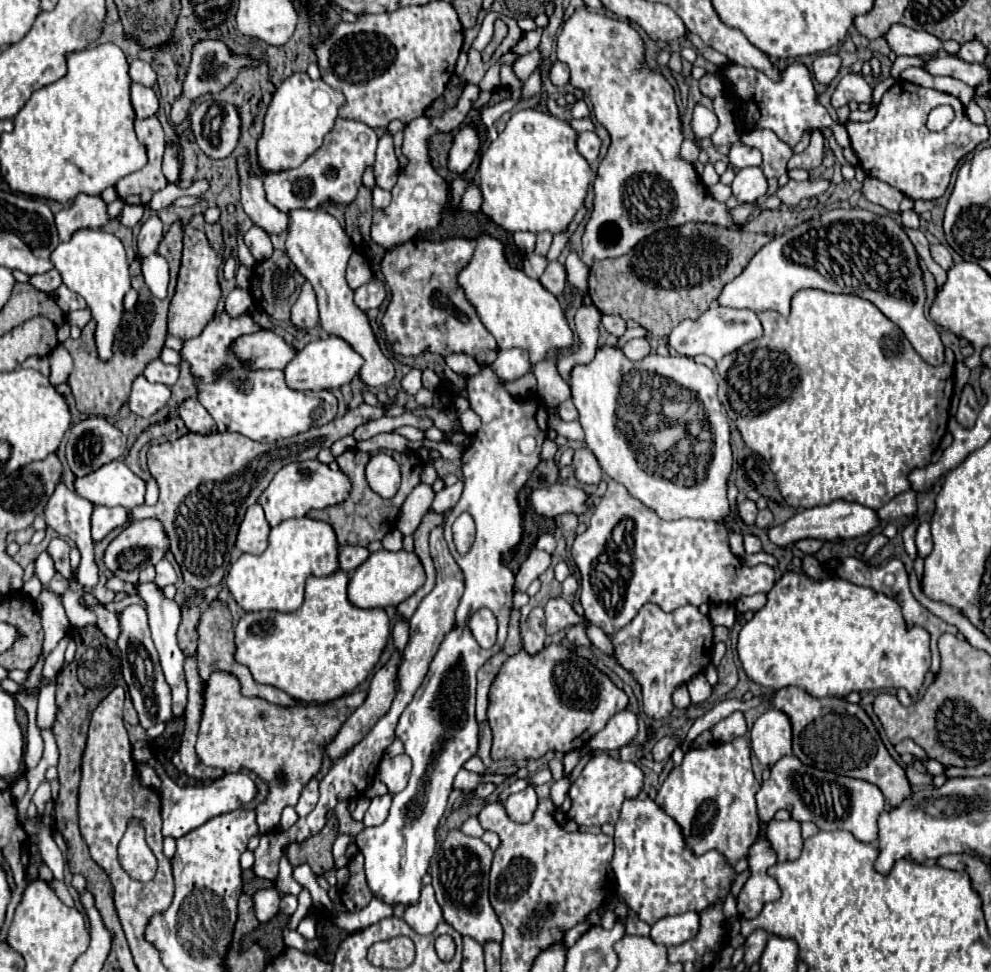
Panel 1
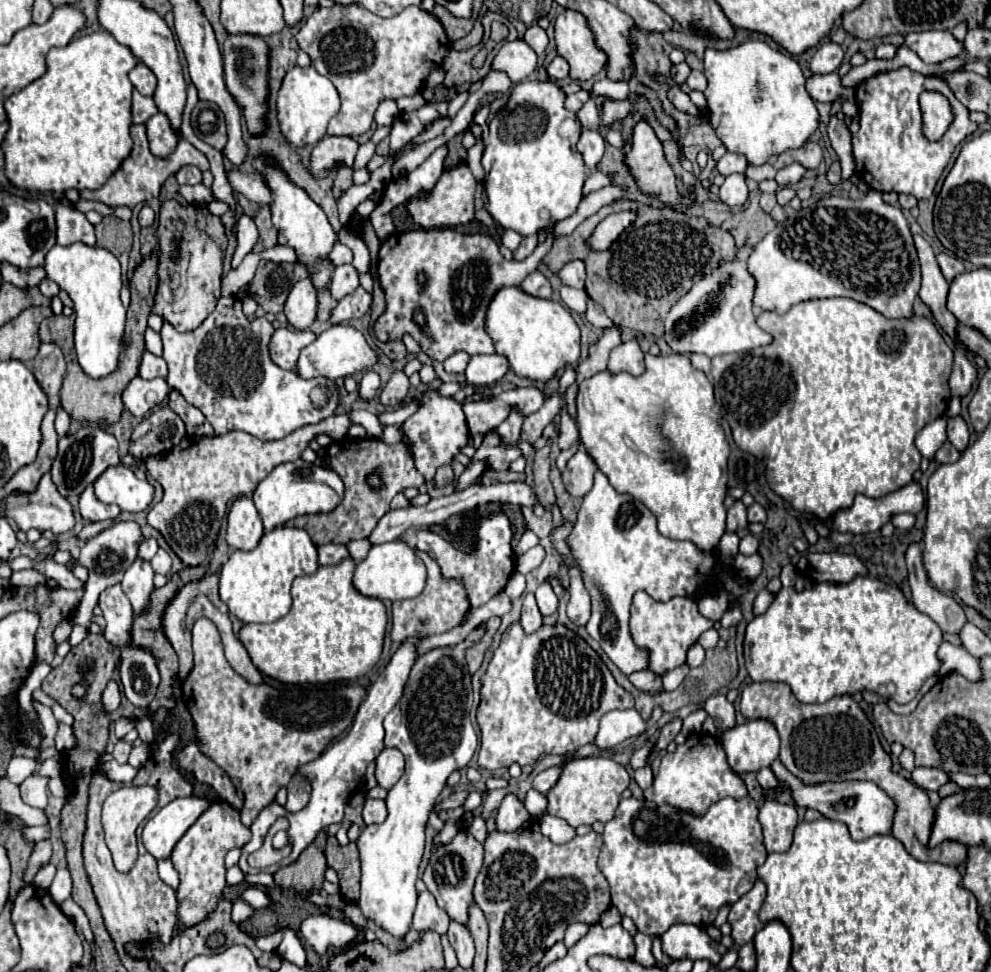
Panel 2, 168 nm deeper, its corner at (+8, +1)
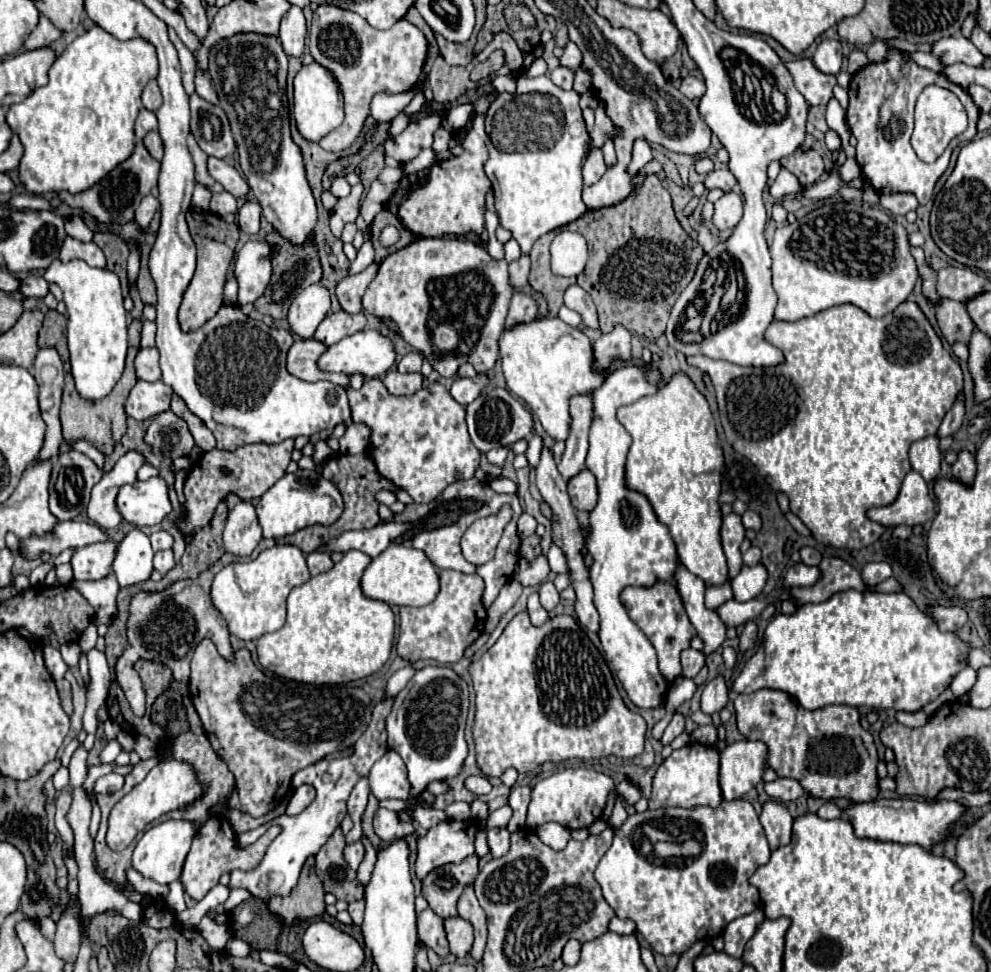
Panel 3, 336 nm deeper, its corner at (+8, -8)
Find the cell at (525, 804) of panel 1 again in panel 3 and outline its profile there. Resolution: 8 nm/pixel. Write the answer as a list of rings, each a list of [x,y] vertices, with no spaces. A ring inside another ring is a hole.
[[[489,829],[487,831],[487,845],[489,845],[491,857],[501,857],[509,851],[509,837],[511,837],[511,833],[507,829]]]

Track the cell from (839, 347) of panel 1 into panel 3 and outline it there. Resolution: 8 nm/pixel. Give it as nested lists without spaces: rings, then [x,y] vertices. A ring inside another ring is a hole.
[[[903,301],[899,307],[895,307],[891,313],[887,313],[885,317],[879,319],[871,319],[863,309],[855,307],[855,305],[837,305],[831,309],[825,309],[813,317],[805,317],[793,323],[787,321],[773,321],[765,333],[765,339],[779,347],[785,355],[785,363],[779,367],[737,367],[731,365],[729,361],[715,361],[709,357],[687,357],[687,363],[703,369],[709,373],[715,393],[717,393],[717,403],[719,403],[719,413],[721,413],[721,423],[725,429],[725,437],[731,443],[731,447],[747,457],[763,475],[763,479],[773,487],[773,491],[783,491],[789,495],[791,501],[791,511],[805,523],[805,527],[811,531],[811,535],[825,545],[833,545],[833,547],[847,547],[847,549],[863,549],[867,545],[871,545],[873,541],[877,541],[887,527],[877,527],[869,517],[867,517],[867,509],[871,507],[887,507],[891,505],[901,489],[901,483],[905,479],[905,475],[911,471],[911,463],[909,463],[909,447],[913,441],[919,441],[923,437],[935,435],[937,427],[941,425],[945,413],[953,407],[957,395],[963,389],[963,373],[959,363],[949,355],[947,349],[943,349],[939,335],[935,333],[935,329],[931,327],[931,323],[927,321],[927,317],[923,315],[923,311],[919,309],[919,305],[915,301]]]

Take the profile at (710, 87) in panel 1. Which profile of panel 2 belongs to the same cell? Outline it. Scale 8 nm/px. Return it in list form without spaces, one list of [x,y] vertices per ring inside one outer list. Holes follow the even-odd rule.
[[[691,70],[691,74],[689,74],[689,78],[687,78],[687,86],[691,88],[691,90],[705,90],[707,88],[707,78],[705,78],[705,74],[703,72],[699,72],[699,70]]]

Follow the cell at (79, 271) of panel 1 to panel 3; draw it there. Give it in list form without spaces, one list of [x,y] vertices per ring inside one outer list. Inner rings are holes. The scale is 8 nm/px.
[[[55,259],[45,269],[45,279],[61,287],[63,301],[67,305],[69,361],[77,393],[89,401],[103,399],[121,379],[127,353],[127,317],[123,309],[121,283],[109,269],[89,267],[81,259],[69,263]]]

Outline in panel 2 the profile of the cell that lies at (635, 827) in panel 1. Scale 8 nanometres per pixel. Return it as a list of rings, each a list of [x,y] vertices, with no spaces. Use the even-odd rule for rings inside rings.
[[[745,796],[741,800],[723,798],[721,802],[713,804],[709,812],[701,818],[693,814],[685,814],[671,806],[657,808],[647,800],[637,800],[637,798],[621,800],[613,820],[605,824],[603,848],[599,854],[599,870],[603,872],[603,876],[611,886],[613,906],[617,906],[621,914],[629,916],[639,932],[645,932],[649,936],[663,934],[673,922],[697,924],[705,928],[715,920],[723,904],[737,902],[737,898],[743,896],[753,886],[757,878],[757,862],[761,862],[763,854],[767,856],[763,846],[761,826],[757,822],[757,812],[759,810],[751,796]],[[645,808],[653,812],[655,816],[653,822],[637,822],[637,814]],[[709,848],[711,848],[711,870],[705,868],[705,862],[709,862],[707,860]]]

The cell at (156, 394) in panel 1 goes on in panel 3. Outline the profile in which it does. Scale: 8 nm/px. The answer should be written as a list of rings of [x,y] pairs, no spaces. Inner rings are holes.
[[[137,381],[129,393],[125,411],[129,417],[137,421],[151,419],[169,409],[171,395],[173,395],[173,389],[163,381],[153,381],[153,383]]]

